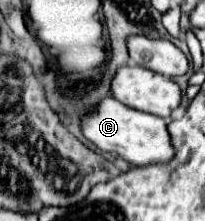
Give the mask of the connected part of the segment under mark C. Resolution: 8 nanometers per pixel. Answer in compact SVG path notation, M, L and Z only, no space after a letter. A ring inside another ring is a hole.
M103 98L93 112L85 112L79 120L83 136L99 150L117 152L133 166L147 166L153 162L167 162L173 158L173 146L167 132L167 124L159 116L151 116L129 106L117 104L115 98Z

